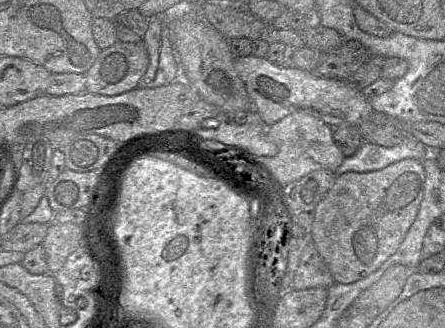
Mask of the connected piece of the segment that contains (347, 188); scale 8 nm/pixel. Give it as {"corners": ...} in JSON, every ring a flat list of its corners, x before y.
{"corners":[[403,159,381,170,348,172,336,178,332,188,317,204,312,224,312,242,336,283,349,284,367,277,397,251,418,214,424,182,422,160,417,159]]}

